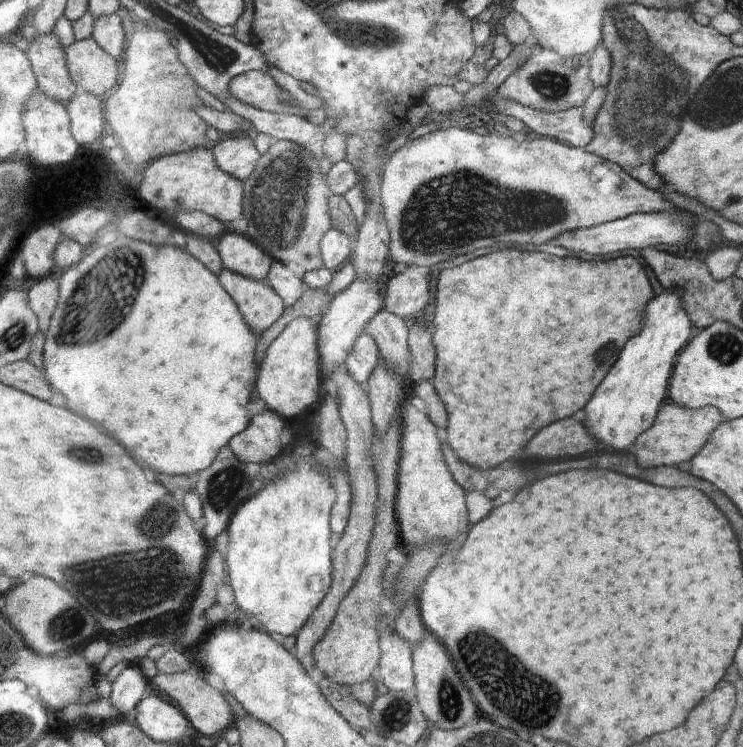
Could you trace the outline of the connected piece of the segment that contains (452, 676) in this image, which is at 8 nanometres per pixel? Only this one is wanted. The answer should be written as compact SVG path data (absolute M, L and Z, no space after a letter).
M429 631L424 634L424 638L418 644L411 646L412 658L415 663L415 697L422 708L423 714L428 717L428 722L436 729L458 730L464 725L468 725L470 720L476 718L478 706L470 698L468 690L462 684L462 678L454 670L454 662L446 656L444 648L434 640L434 636Z

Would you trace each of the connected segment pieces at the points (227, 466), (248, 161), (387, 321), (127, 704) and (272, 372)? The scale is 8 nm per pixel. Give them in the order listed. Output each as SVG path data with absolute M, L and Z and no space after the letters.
M229 446L220 450L220 456L216 462L199 473L197 490L200 492L204 504L206 524L203 526L205 536L215 542L220 538L220 534L228 528L232 514L236 513L240 504L248 498L248 488L250 488L250 476L248 476L248 466L242 464Z
M250 135L229 137L213 146L220 170L245 180L254 172L261 156L254 146L254 137Z
M384 308L372 316L364 332L376 341L380 357L398 368L410 363L408 328L409 322Z
M130 664L113 683L110 696L113 705L125 716L132 719L140 702L151 693L152 680L142 672L138 664Z
M302 316L289 322L266 350L260 363L260 374L256 380L256 390L260 394L262 407L275 410L282 418L300 416L310 404L318 400L322 370L318 370L316 352L315 319Z

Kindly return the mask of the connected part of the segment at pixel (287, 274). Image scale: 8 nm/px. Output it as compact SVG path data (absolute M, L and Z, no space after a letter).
M278 261L274 262L274 266L271 266L270 272L266 274L266 281L287 306L292 306L302 296L306 284L305 280L296 277L294 272Z

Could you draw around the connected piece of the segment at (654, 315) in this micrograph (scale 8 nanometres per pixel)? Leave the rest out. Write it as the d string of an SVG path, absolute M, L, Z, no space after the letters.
M667 290L655 295L646 306L642 326L640 334L632 336L624 345L619 360L580 414L590 436L615 451L626 450L644 430L651 428L656 414L659 414L658 408L666 398L666 390L670 390L668 382L671 382L676 354L680 354L692 334L692 321L682 306L680 292Z

